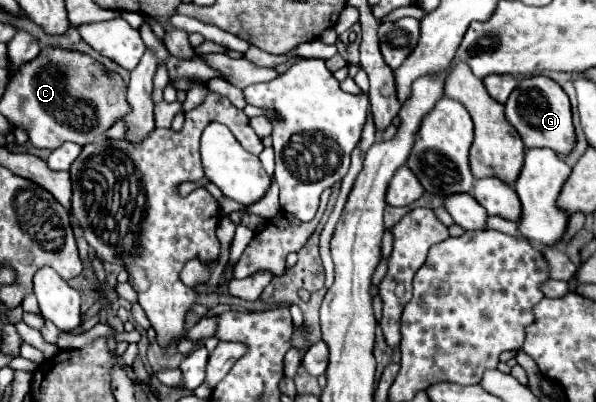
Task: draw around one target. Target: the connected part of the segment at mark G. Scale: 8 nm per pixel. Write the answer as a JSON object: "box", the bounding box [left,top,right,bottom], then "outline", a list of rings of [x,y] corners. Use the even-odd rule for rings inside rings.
{"box":[505,76,575,156],"outline":[[[547,76],[523,78],[505,104],[505,118],[519,132],[527,148],[551,148],[559,156],[565,156],[575,146],[569,98],[563,88]]]}

